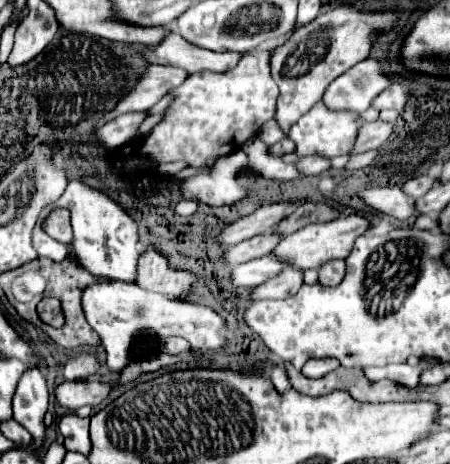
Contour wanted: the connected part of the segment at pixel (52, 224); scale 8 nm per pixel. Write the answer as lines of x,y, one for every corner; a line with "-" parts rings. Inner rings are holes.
55,209
43,223
43,229
49,235
65,235
65,243
71,243
73,233
69,225
69,211
67,209

